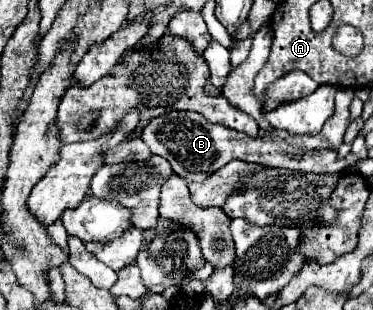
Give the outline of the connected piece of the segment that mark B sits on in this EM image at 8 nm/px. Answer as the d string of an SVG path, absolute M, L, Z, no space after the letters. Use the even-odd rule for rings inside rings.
M171 110L171 112L165 112L165 114L149 120L149 124L143 128L141 138L153 154L167 158L169 164L173 166L173 170L187 182L201 182L207 176L197 176L199 172L213 174L215 170L219 170L221 166L225 166L227 162L231 162L235 158L245 160L245 162L259 162L259 164L271 166L271 168L291 168L291 170L315 172L315 174L343 172L357 162L355 154L347 154L345 158L339 158L337 152L333 152L333 150L315 150L315 152L307 152L301 158L289 158L279 146L275 146L271 142L263 142L261 138L251 138L251 136L235 132L231 128L211 124L197 112L181 112L181 110Z

